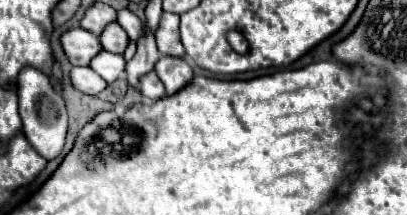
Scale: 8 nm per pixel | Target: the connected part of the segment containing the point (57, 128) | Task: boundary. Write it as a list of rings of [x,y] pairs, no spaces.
[[[23,69],[19,75],[19,115],[23,119],[23,133],[33,149],[47,161],[55,159],[65,145],[67,133],[67,105],[61,95],[57,95],[49,79],[37,69]]]

